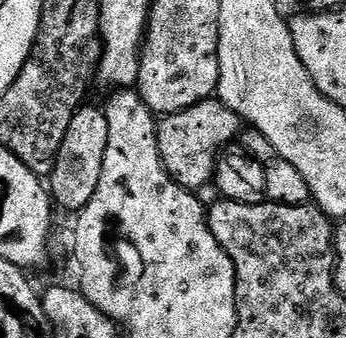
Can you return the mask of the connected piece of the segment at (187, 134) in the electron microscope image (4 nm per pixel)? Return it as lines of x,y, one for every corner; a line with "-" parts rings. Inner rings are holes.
219,98
203,100
178,114
163,117
157,123
158,150
172,181
183,188
195,190
198,186
213,183
216,175
216,163
221,152
241,135
240,115

